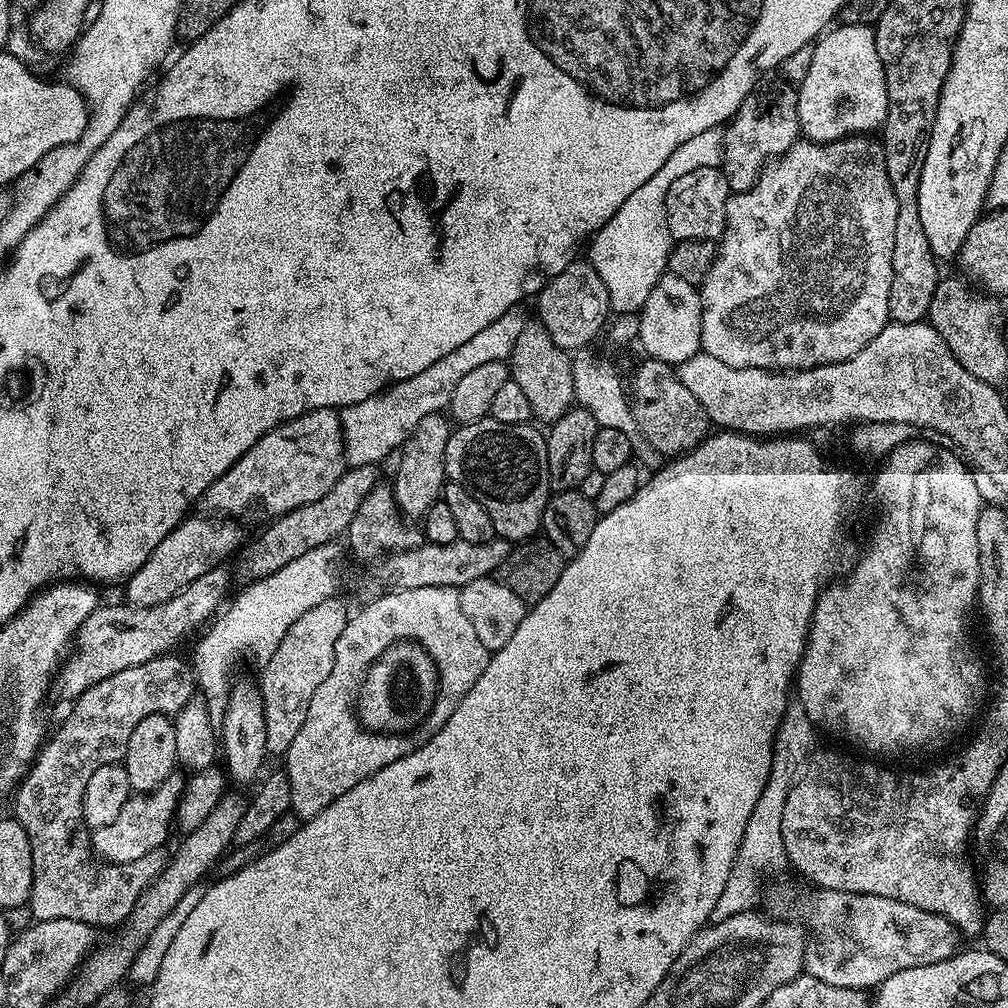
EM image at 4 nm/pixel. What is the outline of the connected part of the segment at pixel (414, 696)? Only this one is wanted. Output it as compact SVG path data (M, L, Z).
M391 644L370 666L356 697L356 714L370 732L411 732L436 701L436 667L421 644Z

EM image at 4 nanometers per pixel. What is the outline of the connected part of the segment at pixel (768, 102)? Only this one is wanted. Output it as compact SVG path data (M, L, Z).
M792 86L784 87L788 88L772 88L769 92L757 90L751 96L747 96L736 115L723 129L722 171L728 183L729 193L750 190L754 182L758 182L766 165L801 139L797 89Z

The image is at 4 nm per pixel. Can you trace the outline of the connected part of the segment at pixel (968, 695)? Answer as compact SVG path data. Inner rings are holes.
M913 438L900 444L887 456L876 472L876 481L871 481L870 492L876 495L880 513L872 528L872 537L856 564L856 569L848 576L844 585L833 583L825 587L816 599L816 609L812 611L812 623L808 625L808 645L804 647L804 657L796 669L794 692L798 703L806 710L810 722L817 729L833 732L868 752L888 756L891 752L912 752L924 748L931 740L940 740L959 728L964 728L980 712L984 704L984 672L976 661L974 653L968 649L968 615L978 604L980 591L980 567L978 566L978 514L982 507L980 484L975 480L973 469L951 447L939 448L928 440Z

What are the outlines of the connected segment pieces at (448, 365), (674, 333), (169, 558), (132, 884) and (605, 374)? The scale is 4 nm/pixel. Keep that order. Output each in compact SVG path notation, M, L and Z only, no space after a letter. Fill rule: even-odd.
M517 306L506 310L502 318L494 318L494 322L486 326L486 330L474 334L470 342L462 342L462 346L446 354L446 358L438 358L438 362L422 370L422 374L398 380L354 406L339 409L340 425L344 431L344 459L347 467L379 465L380 460L386 459L391 452L393 455L404 445L406 438L410 438L414 426L418 426L418 422L422 422L426 414L443 413L447 409L450 394L454 394L458 382L469 370L475 370L485 362L507 361L511 351L514 350L514 342L530 321L530 316L522 309L523 307Z
M665 274L650 290L650 296L640 308L640 334L638 344L644 347L643 355L650 360L679 366L681 362L694 358L701 352L702 302L697 285L682 278Z
M208 514L196 515L189 515L177 528L170 530L170 534L166 534L166 538L162 538L162 542L154 546L154 554L150 554L150 558L146 558L142 566L138 566L136 573L128 577L127 603L138 608L149 608L166 602L175 592L190 586L194 578L202 578L202 574L221 567L225 563L224 559L236 547L239 549L245 543L244 532L236 525L235 519L213 518Z
M165 654L163 656L155 656L150 662L142 662L142 666L130 666L130 670L121 670L119 674L114 674L110 678L106 678L102 682L90 686L90 690L86 690L81 696L76 697L74 703L71 705L71 708L73 707L72 713L65 718L64 725L62 725L53 736L51 733L50 739L43 745L43 747L41 747L36 759L32 761L24 779L20 781L18 787L15 789L14 797L16 796L16 812L14 812L14 816L15 819L20 821L20 824L26 830L26 834L31 840L32 893L28 899L28 904L30 905L31 915L35 917L36 920L74 918L74 922L80 922L80 916L86 918L86 904L129 904L130 906L130 890L145 890L145 888L142 887L142 878L150 878L153 881L156 879L156 875L158 875L161 869L164 868L166 860L165 857L160 857L160 854L143 856L129 864L108 864L107 866L101 866L95 859L91 860L89 864L86 864L86 862L84 862L84 856L86 856L86 854L82 854L82 848L78 848L78 854L76 854L76 856L72 856L72 852L64 852L66 848L60 848L60 846L66 846L66 844L58 844L58 842L64 842L66 836L68 836L68 832L66 832L66 824L60 822L60 820L64 820L64 816L52 816L52 814L56 812L56 810L52 810L52 808L56 808L56 806L52 806L48 800L50 800L50 794L52 794L52 796L54 796L54 794L64 794L64 788L62 788L62 790L60 790L60 788L56 790L56 784L60 786L60 784L66 784L66 782L72 782L72 784L76 786L76 788L72 790L72 794L76 794L76 798L78 798L78 794L82 794L80 793L80 790L86 790L86 788L82 788L82 784L90 782L90 774L94 774L94 770L98 770L98 766L102 766L103 764L119 764L123 761L124 752L128 748L128 743L130 742L130 734L134 734L134 726L138 726L138 722L142 722L142 718L146 718L150 714L158 714L159 712L165 714L178 713L184 706L186 706L189 700L193 699L198 685L196 683L196 676L192 673L191 663L189 663L185 657L183 660L182 657L176 655L177 654Z
M577 349L572 359L574 374L575 401L594 416L597 427L615 428L626 435L630 442L633 461L645 471L654 473L665 466L666 458L645 438L634 421L628 392L621 378L606 361L591 353L591 349Z

